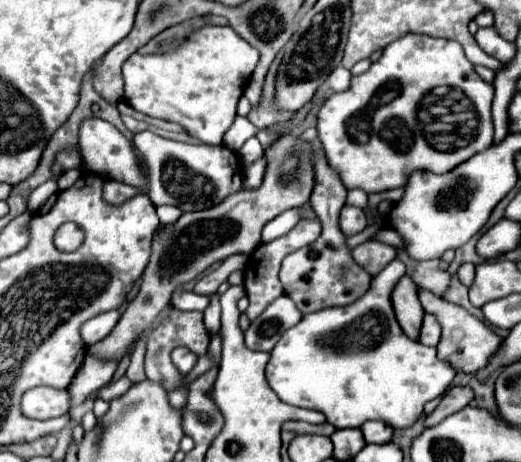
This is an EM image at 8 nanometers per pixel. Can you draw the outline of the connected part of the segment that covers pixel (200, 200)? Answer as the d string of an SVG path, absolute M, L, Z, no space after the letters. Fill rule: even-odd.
M148 130L134 134L132 142L146 164L146 172L150 178L148 196L154 206L172 204L182 212L206 210L220 204L230 194L238 192L242 186L242 166L236 154L230 152L226 146L196 146L174 142Z

